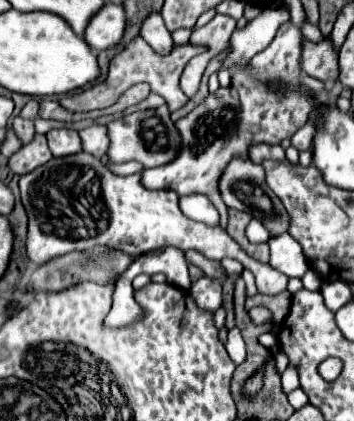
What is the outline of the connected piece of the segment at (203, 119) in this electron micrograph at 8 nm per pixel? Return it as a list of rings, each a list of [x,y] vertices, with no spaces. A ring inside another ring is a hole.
[[[288,20],[278,28],[278,34],[268,44],[268,48],[258,52],[244,70],[232,72],[232,82],[228,88],[218,88],[214,94],[208,94],[190,114],[176,122],[176,128],[182,134],[182,152],[174,162],[162,168],[144,170],[142,186],[146,190],[174,190],[180,196],[202,192],[210,198],[212,204],[216,204],[220,212],[220,224],[226,226],[228,210],[218,190],[218,180],[226,164],[238,154],[248,156],[248,148],[252,144],[280,144],[284,138],[294,136],[294,132],[306,124],[310,104],[298,92],[300,46],[302,34],[298,26]],[[282,80],[288,84],[288,90],[284,94],[268,90],[270,82]]]

